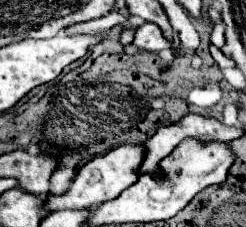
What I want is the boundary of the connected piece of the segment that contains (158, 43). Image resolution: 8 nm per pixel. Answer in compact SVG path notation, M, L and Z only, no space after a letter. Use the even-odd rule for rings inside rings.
M144 23L140 25L136 31L134 31L134 41L132 45L136 45L138 49L144 49L144 51L162 51L166 47L172 47L170 41L166 41L162 37L162 31L158 25L154 23Z

